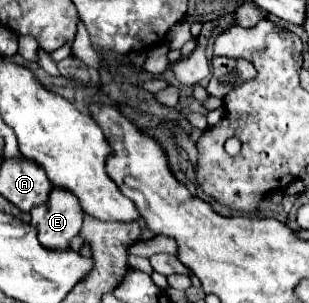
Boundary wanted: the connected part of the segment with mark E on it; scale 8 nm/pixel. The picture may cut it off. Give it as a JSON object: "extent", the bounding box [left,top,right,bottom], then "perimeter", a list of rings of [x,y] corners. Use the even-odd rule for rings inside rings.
{"extent":[31,187,83,251],"perimeter":[[[59,187],[51,189],[49,201],[45,205],[31,209],[31,225],[37,229],[39,241],[43,243],[43,247],[53,249],[53,251],[67,249],[71,239],[79,233],[81,223],[83,223],[83,209],[81,209],[77,197],[73,197],[69,191],[59,189]]]}

